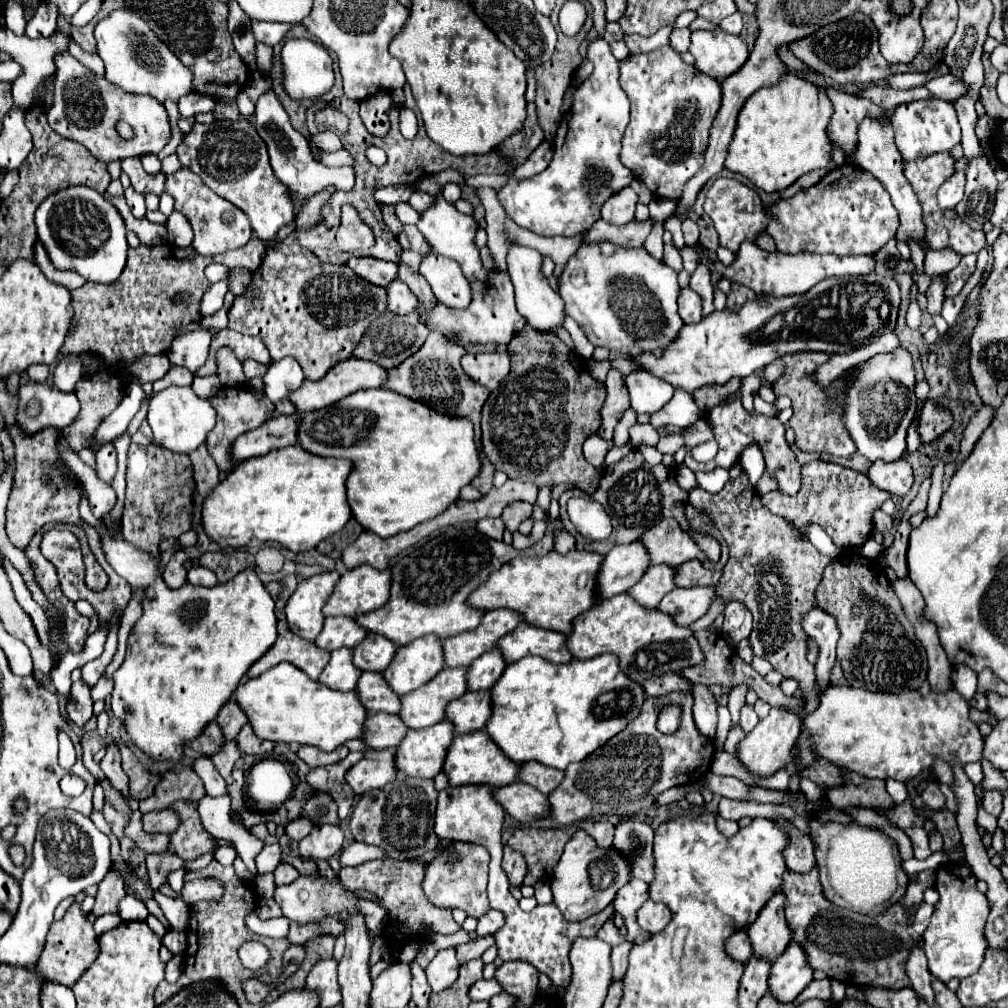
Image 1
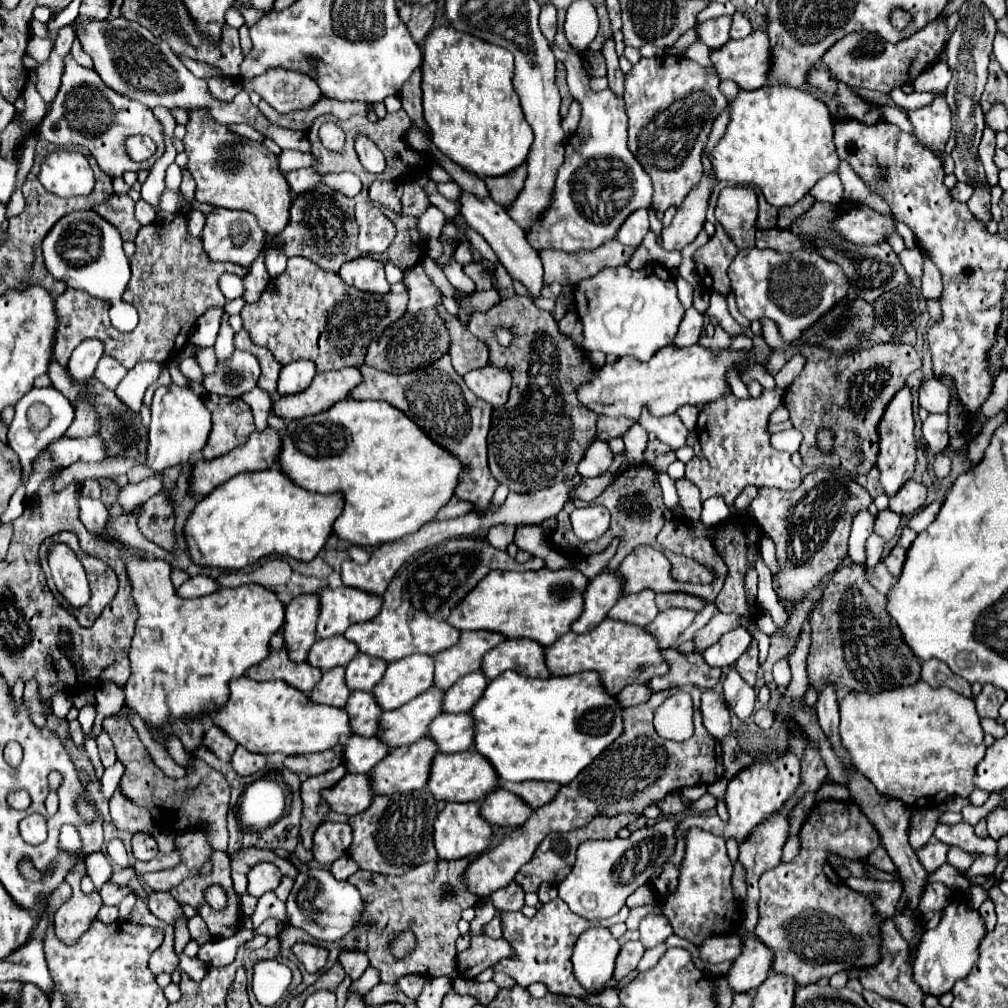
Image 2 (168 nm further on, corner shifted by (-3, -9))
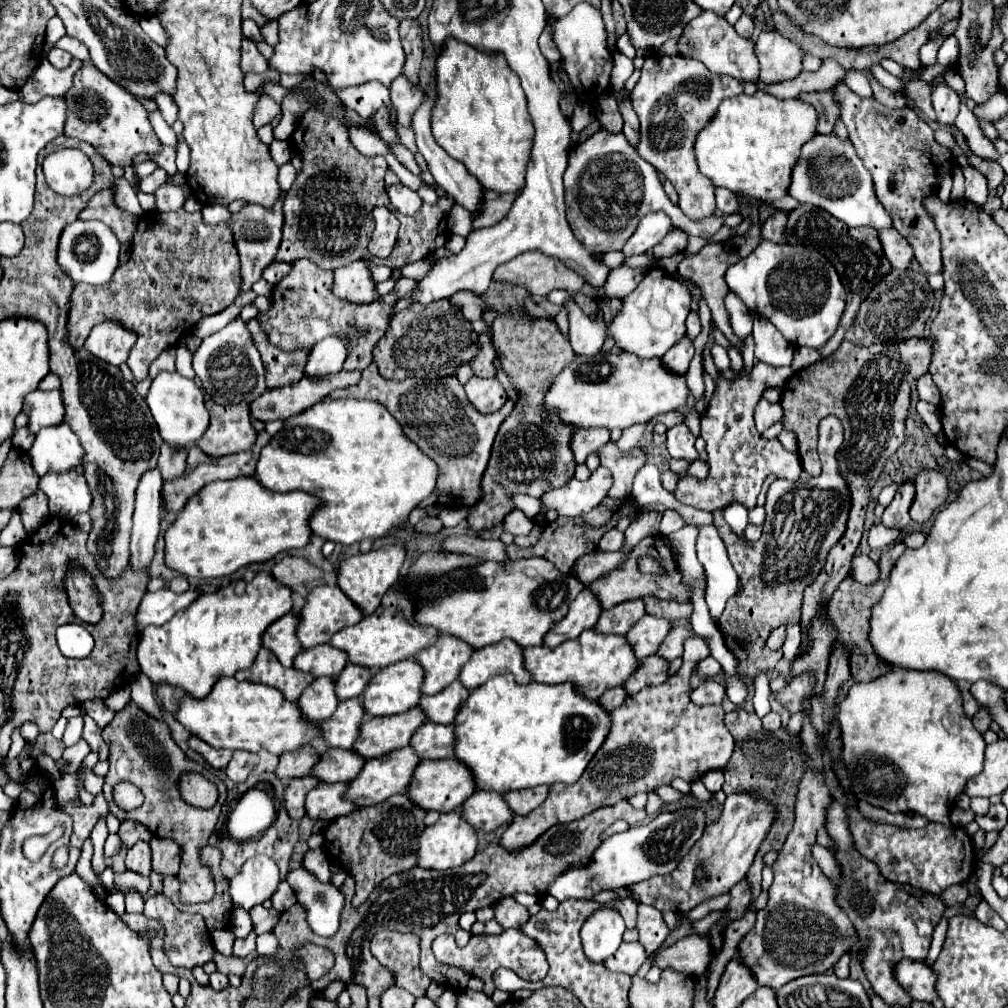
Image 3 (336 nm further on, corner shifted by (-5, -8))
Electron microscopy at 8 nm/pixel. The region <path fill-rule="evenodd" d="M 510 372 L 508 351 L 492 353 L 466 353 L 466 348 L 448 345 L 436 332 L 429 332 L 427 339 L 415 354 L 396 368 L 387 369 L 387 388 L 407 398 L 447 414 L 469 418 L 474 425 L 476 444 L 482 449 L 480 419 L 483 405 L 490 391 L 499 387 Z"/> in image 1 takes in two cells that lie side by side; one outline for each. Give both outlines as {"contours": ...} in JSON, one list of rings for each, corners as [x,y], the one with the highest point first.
{"contours":[[[[429,332],[427,339],[415,354],[396,368],[387,369],[387,388],[403,394],[407,398],[423,402],[427,406],[447,414],[447,416],[460,416],[469,418],[474,425],[476,444],[482,449],[480,419],[483,405],[489,397],[490,391],[481,383],[472,380],[465,374],[461,366],[461,357],[465,355],[466,348],[459,345],[448,345],[443,337],[436,332]]],[[[508,351],[492,353],[465,353],[461,357],[461,366],[472,380],[493,391],[499,387],[510,372]]]]}

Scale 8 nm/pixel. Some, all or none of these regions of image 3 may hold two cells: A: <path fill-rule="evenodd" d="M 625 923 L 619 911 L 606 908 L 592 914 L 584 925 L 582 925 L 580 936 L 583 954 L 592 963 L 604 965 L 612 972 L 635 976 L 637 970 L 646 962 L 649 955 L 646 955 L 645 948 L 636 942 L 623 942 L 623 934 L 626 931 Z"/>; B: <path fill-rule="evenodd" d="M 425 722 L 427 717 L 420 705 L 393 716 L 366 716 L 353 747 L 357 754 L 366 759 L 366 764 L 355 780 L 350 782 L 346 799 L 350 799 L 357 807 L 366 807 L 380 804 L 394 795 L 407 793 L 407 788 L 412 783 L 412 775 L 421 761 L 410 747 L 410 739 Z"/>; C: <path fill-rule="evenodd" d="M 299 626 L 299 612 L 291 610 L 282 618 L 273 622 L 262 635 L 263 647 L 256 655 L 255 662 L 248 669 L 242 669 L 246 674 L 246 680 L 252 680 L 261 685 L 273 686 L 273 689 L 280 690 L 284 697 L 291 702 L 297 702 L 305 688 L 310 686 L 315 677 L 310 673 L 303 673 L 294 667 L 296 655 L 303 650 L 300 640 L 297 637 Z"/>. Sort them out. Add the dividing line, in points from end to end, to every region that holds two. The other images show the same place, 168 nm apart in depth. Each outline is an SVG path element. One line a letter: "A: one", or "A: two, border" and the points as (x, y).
A: two, border (622, 940), (617, 949), (603, 964)
B: two, border (409, 745), (377, 757), (366, 759)
C: two, border (263, 647), (267, 647), (281, 665), (293, 667)

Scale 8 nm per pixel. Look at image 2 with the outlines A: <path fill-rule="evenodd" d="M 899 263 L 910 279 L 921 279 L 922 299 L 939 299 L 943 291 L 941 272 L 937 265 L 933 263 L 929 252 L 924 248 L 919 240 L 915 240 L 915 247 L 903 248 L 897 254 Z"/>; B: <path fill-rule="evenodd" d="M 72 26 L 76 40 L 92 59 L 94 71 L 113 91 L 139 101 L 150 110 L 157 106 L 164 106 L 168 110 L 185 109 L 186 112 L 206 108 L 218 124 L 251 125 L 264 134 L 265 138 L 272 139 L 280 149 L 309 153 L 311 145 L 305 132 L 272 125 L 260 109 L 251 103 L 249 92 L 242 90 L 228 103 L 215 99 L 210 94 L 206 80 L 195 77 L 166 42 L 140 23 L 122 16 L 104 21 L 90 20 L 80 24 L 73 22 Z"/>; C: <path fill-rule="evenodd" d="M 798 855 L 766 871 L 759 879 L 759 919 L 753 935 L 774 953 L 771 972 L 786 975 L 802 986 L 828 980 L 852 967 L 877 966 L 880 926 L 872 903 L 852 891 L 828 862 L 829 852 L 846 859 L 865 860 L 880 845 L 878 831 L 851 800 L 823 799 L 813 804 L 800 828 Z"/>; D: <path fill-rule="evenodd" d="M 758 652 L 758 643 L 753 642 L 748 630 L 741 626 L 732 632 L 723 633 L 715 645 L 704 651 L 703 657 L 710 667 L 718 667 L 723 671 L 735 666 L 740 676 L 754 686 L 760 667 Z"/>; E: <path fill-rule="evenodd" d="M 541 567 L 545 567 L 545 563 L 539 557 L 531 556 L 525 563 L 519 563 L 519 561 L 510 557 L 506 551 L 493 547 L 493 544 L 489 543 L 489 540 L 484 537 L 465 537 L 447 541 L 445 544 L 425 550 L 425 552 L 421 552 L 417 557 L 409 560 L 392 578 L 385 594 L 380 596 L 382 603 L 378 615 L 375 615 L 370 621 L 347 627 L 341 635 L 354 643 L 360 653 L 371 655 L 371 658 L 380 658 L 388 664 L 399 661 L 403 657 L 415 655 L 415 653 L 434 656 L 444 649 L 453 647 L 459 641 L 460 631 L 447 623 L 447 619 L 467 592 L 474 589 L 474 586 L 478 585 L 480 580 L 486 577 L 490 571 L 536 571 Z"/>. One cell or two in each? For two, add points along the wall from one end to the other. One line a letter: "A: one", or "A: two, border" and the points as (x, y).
A: two, border (915, 245), (922, 255), (921, 278)
B: one
C: one
D: two, border (753, 642), (737, 658), (735, 665)
E: one

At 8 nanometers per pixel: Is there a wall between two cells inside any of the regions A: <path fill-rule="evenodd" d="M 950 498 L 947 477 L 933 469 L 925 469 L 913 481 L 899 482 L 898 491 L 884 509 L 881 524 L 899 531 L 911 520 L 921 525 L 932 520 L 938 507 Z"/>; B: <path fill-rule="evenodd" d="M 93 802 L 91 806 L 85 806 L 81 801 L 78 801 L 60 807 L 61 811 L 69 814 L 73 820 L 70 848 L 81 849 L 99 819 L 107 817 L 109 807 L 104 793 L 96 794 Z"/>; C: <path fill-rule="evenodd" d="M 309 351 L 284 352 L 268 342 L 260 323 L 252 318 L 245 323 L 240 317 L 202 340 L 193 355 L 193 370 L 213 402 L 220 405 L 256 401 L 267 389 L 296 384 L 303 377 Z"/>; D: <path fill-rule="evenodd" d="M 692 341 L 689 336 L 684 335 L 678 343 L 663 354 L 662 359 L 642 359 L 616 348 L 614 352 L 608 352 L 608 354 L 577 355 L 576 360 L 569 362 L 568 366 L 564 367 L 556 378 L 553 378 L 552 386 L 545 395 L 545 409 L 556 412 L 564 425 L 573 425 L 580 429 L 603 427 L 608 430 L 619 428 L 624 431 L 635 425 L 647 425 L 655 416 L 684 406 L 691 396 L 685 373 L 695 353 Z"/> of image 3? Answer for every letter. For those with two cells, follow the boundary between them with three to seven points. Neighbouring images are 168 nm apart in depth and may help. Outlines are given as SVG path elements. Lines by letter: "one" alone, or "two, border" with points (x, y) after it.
A: two, border (913, 481), (914, 497), (908, 509), (911, 519)
B: one
C: two, border (246, 323), (245, 326), (255, 348), (260, 354), (264, 368), (264, 382), (267, 388)
D: two, border (661, 359), (667, 369), (675, 373), (684, 373)

